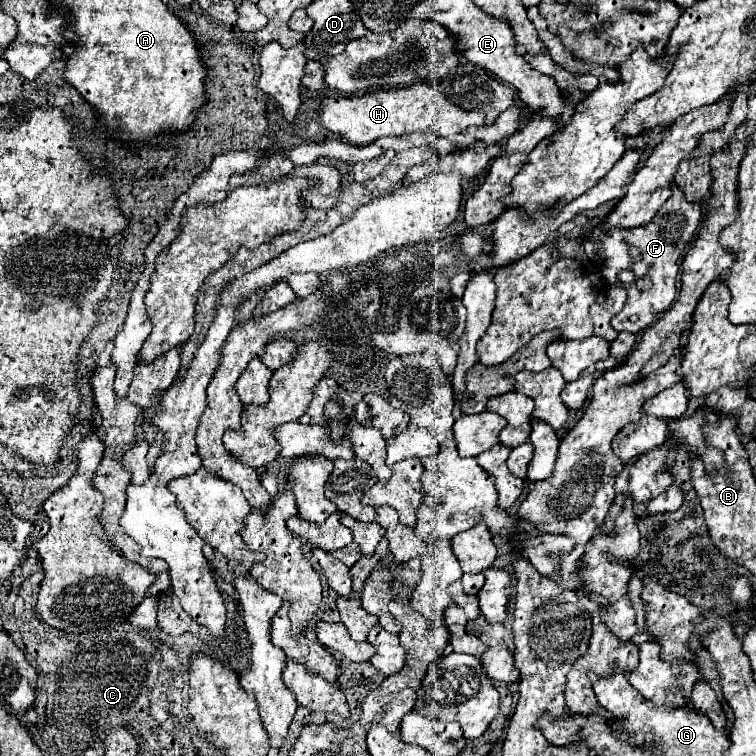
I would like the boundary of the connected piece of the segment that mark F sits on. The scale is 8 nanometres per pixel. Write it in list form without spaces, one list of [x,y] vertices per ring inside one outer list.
[[[678,185],[672,187],[670,199],[660,207],[656,217],[640,229],[612,229],[600,241],[584,241],[586,257],[590,259],[594,271],[598,271],[608,285],[622,285],[616,275],[622,269],[630,269],[636,279],[626,287],[628,301],[624,309],[612,317],[612,327],[616,331],[642,333],[654,321],[658,321],[672,305],[676,297],[676,277],[678,277],[678,259],[694,237],[702,221],[702,211],[698,203],[686,201]]]

